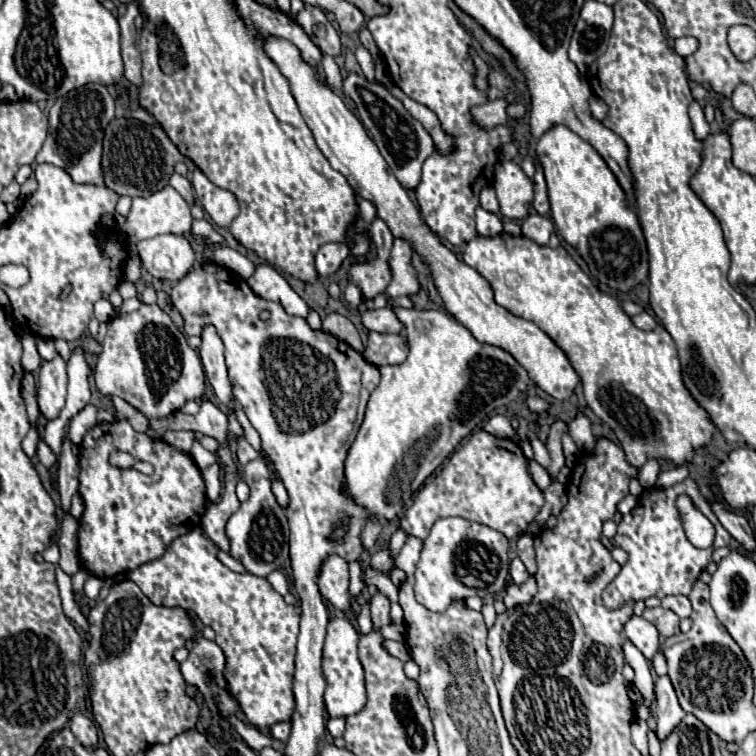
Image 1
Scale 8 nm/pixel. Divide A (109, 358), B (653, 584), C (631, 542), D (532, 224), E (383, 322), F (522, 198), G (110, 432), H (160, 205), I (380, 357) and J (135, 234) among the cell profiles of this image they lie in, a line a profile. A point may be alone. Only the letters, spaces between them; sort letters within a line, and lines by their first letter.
A
B C
D
E
F
G
H J
I

